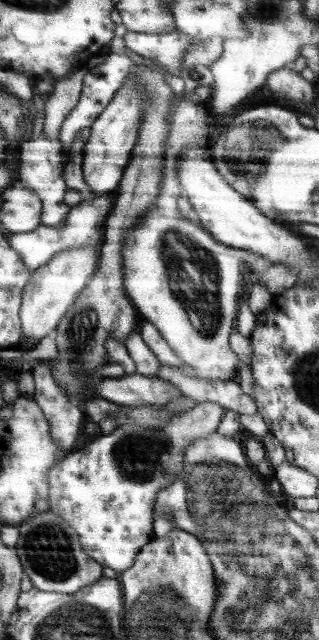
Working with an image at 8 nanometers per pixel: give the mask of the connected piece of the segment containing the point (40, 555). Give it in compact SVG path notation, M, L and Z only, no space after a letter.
M37 512L33 518L19 524L20 537L16 553L24 572L37 590L75 594L86 586L94 585L103 574L102 563L95 562L82 546L80 535L73 526L53 512Z

